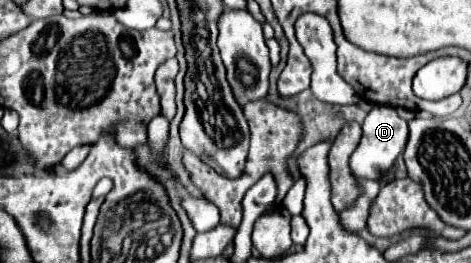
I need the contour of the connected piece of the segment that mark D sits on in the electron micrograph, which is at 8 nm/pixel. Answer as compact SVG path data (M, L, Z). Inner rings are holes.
M373 105L369 115L363 121L363 137L357 145L357 149L349 157L349 169L355 177L381 181L381 177L391 169L393 161L403 153L407 143L407 121L403 121L395 107L391 105Z

